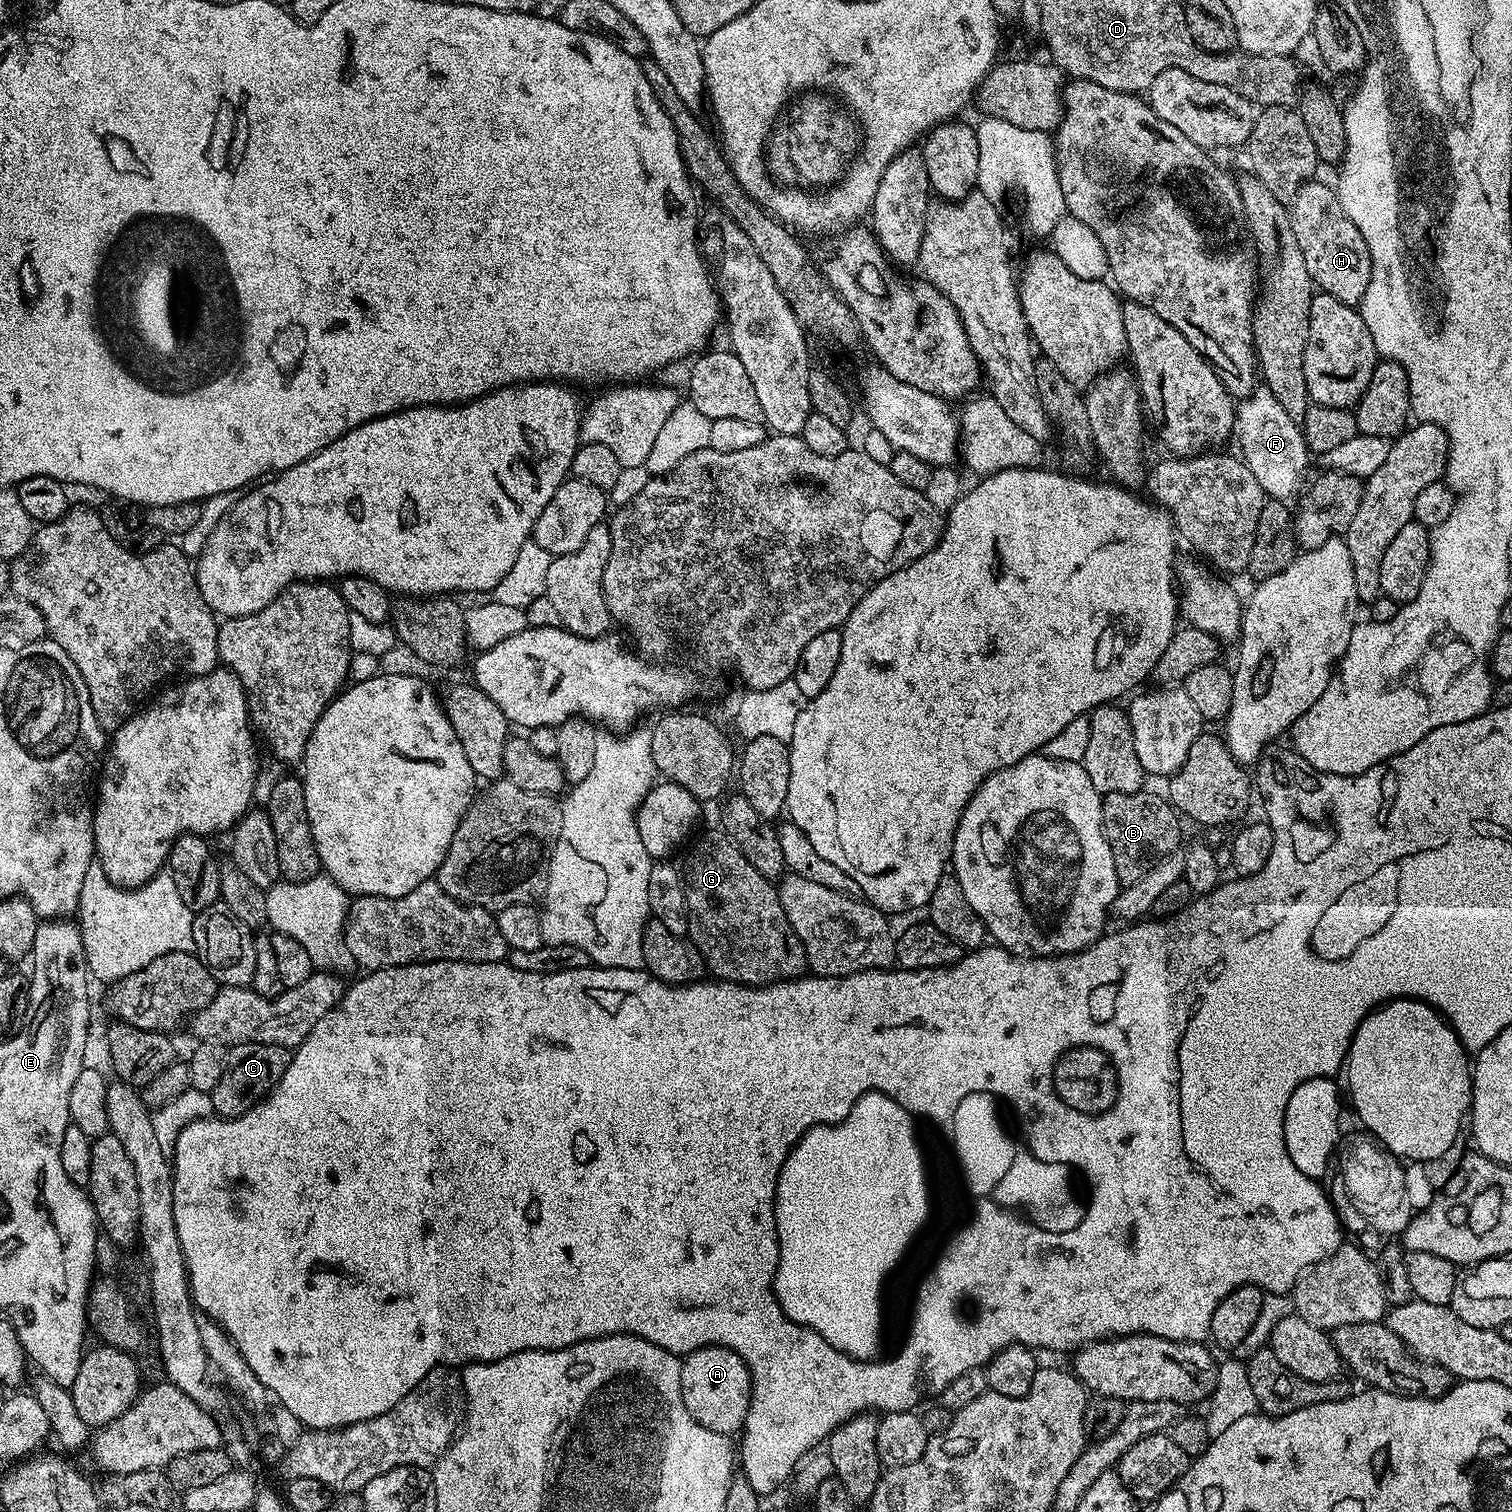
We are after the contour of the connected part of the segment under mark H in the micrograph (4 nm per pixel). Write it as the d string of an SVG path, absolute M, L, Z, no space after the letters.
M1318 181L1304 183L1292 200L1289 215L1294 237L1313 285L1319 291L1338 298L1338 302L1356 306L1366 294L1372 260L1361 231L1342 210L1335 189L1329 183L1326 185Z

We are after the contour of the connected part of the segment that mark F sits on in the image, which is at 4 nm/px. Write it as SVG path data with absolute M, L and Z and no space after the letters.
M1258 386L1251 395L1243 397L1237 405L1234 434L1240 444L1240 454L1269 499L1289 501L1301 491L1304 472L1310 459L1308 444L1305 442L1301 425L1287 414L1268 388Z

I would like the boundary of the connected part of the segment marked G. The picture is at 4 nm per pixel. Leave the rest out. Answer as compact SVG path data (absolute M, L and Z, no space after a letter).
M717 834L704 840L682 864L684 897L688 903L688 931L690 943L704 959L707 971L716 980L729 980L731 984L749 984L759 988L765 984L776 984L779 980L795 980L809 971L808 955L794 930L786 910L782 910L777 885L767 880L738 850L727 836Z

